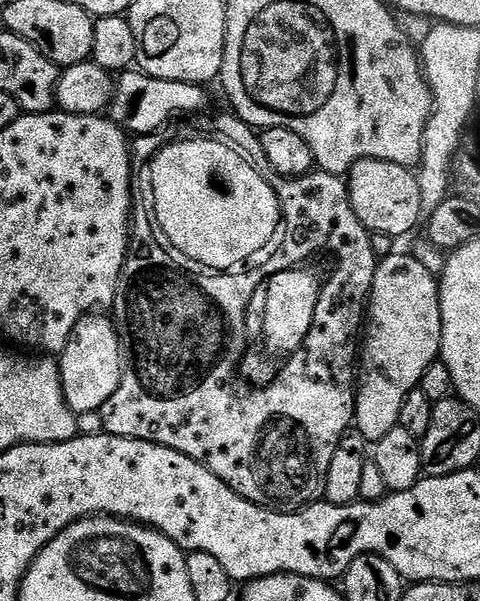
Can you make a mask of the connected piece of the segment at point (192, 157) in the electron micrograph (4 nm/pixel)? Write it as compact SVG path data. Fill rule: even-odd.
M172 144L168 147L168 151L164 152L156 161L155 183L159 218L168 235L172 236L175 244L188 253L188 256L195 257L196 260L203 260L206 264L216 265L216 268L222 269L223 272L230 264L242 260L244 256L248 256L248 253L255 252L256 248L264 244L265 240L272 235L276 220L280 216L280 199L274 194L274 190L266 182L266 178L262 178L262 174L258 174L258 170L254 170L254 166L249 160L245 160L239 151L228 152L228 148L220 148L220 144L180 144L180 148L175 148Z

